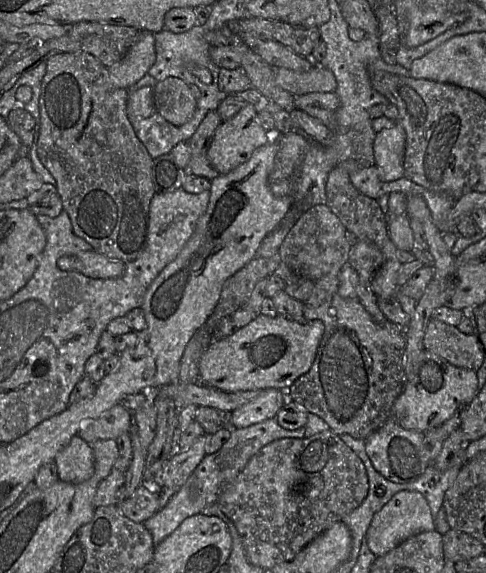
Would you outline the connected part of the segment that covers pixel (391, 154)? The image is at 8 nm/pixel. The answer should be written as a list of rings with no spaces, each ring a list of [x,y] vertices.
[[[396,123],[376,133],[373,143],[374,160],[382,181],[395,181],[404,177],[405,149],[406,133],[400,124]]]

